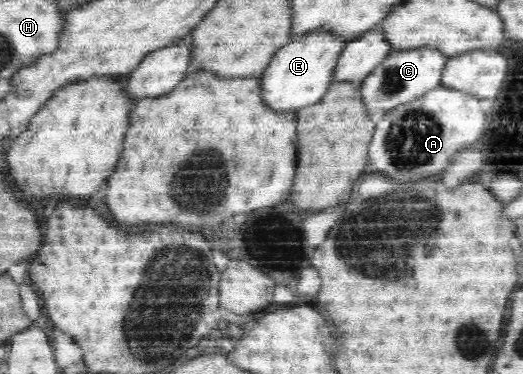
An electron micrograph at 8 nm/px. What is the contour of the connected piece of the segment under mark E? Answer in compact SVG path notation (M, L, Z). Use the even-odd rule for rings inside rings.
M327 32L292 35L291 40L275 52L261 76L258 88L262 104L272 112L287 112L319 102L333 83L333 70L346 42Z

